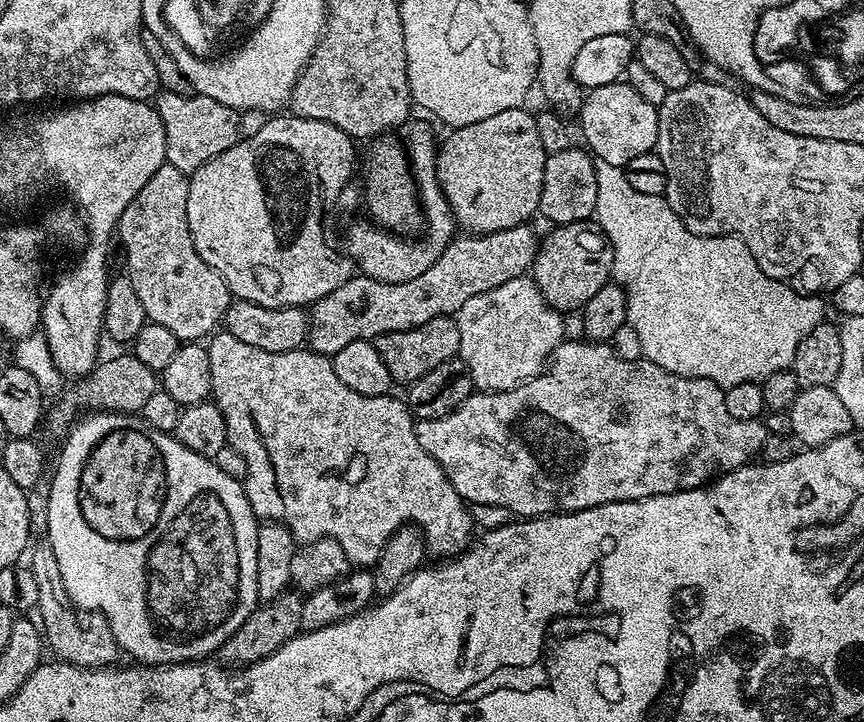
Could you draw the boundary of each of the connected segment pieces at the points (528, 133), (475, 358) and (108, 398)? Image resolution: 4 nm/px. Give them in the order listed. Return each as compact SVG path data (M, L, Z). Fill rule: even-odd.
M527 107L502 110L491 118L482 118L470 126L451 129L448 137L439 141L436 150L436 173L440 189L450 202L457 225L473 236L494 234L498 230L510 230L510 226L528 224L531 216L540 211L542 198L542 174L546 170L548 151L538 138L535 115Z
M524 276L514 278L510 282L502 282L502 286L494 286L494 290L486 290L486 294L470 298L470 302L460 308L454 319L460 339L459 359L463 360L470 370L473 385L482 392L505 392L517 388L519 384L525 384L544 369L544 363L566 336L565 317L550 307L536 283Z
M125 354L125 356L112 356L109 360L101 359L88 375L79 377L73 384L76 384L73 388L63 389L59 397L61 400L53 408L51 405L46 416L46 424L57 428L61 434L71 429L77 417L91 413L93 410L139 414L142 406L146 406L150 394L157 392L158 376L157 373L151 372L143 362L138 362L136 356Z

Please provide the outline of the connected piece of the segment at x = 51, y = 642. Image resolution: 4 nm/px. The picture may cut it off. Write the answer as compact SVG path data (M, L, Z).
M40 542L36 549L33 547L32 561L30 561L30 567L34 578L38 578L38 602L36 608L40 616L38 615L39 623L42 625L42 635L46 641L47 647L50 649L53 657L59 658L65 664L73 664L79 668L107 668L117 663L116 656L121 655L120 647L116 644L114 634L110 630L110 626L103 622L97 622L97 624L87 624L83 620L85 617L81 615L75 604L66 594L66 586L62 586L62 574L58 570L58 558L54 558L54 550L47 542Z

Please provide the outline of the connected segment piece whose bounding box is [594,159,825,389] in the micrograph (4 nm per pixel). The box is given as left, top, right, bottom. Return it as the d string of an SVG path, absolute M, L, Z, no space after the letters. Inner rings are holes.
M594 159L594 179L598 181L598 202L594 220L600 231L607 236L612 247L611 279L624 289L628 324L637 331L638 338L642 342L643 359L662 366L662 370L670 370L670 374L678 374L686 378L706 378L722 389L738 386L742 382L763 382L770 374L791 369L794 354L798 354L798 342L802 342L802 338L806 338L806 334L810 334L810 330L814 330L814 326L818 326L825 319L824 304L820 301L823 299L819 295L796 292L790 286L767 276L762 270L762 266L758 266L758 262L754 262L754 254L750 254L746 242L742 242L740 236L699 236L694 234L685 226L682 218L678 218L678 214L674 214L674 210L668 205L664 196L638 194L638 190L634 190L634 186L630 186L630 182L626 182L623 168L610 166L610 162Z

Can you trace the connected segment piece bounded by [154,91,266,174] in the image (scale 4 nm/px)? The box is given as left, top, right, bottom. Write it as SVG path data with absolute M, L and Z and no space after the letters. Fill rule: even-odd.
M161 91L155 97L154 107L166 130L166 162L185 174L196 172L198 166L250 138L250 134L258 134L266 119L265 113L222 106L222 102L214 102L214 98L195 94L179 96Z

